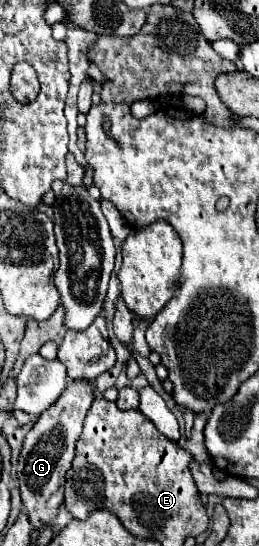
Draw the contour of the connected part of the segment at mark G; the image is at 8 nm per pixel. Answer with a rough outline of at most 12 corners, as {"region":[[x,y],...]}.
{"region":[[88,379],[32,425],[18,457],[30,523],[50,525],[94,401]]}

